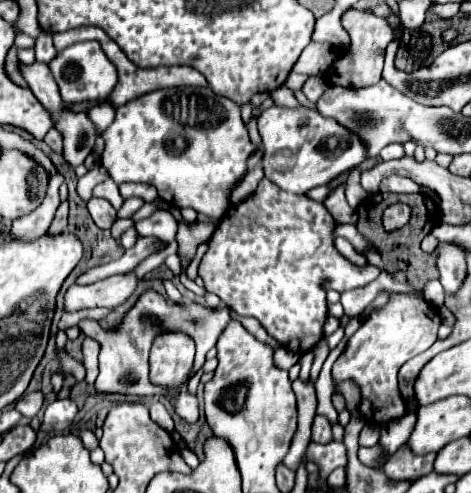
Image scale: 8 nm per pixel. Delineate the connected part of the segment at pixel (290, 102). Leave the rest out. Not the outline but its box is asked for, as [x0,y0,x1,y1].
[271,86,299,108]

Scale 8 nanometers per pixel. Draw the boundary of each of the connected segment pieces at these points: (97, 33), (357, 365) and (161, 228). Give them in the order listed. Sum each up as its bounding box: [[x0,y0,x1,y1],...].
[[73,26,207,108],[333,294,439,424],[135,210,177,242]]

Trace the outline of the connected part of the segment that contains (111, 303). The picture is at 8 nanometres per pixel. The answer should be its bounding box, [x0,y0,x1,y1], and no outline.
[65,274,139,312]

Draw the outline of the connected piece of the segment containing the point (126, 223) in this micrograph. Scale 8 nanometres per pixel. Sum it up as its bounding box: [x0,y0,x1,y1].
[111,218,133,242]

